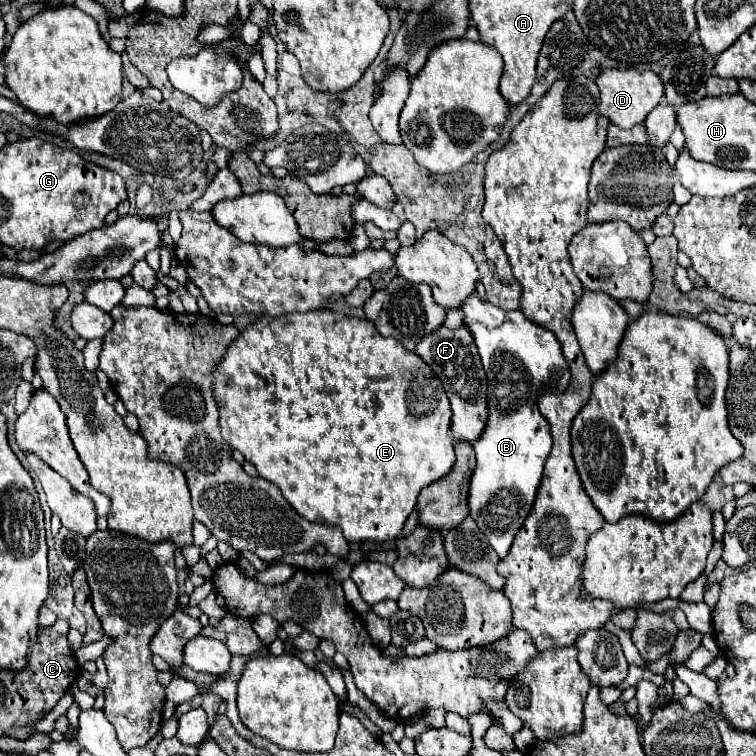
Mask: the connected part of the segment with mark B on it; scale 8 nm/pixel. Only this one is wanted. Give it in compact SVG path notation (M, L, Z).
M477 295L467 299L467 303L463 303L463 311L467 317L465 325L473 331L473 339L479 347L479 355L487 373L487 393L489 393L487 425L481 437L473 441L477 467L469 487L469 515L477 521L479 529L487 535L495 553L499 557L505 557L513 543L515 533L521 529L535 503L535 495L543 475L543 463L551 451L549 423L537 409L537 399L545 391L541 387L547 387L549 391L565 393L565 389L569 387L571 373L569 373L569 363L565 363L567 359L561 353L561 343L557 341L557 337L549 329L529 321L521 311L503 311L491 305L489 301L481 301Z

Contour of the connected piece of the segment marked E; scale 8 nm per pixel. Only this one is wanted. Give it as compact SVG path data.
M329 309L311 311L311 313L291 313L279 317L259 317L239 337L227 347L221 361L215 365L215 381L213 381L213 399L219 405L221 413L221 435L223 439L243 453L243 457L255 465L259 477L275 483L289 505L307 521L337 525L343 531L347 541L389 541L395 539L409 513L415 509L417 495L427 483L433 483L447 475L455 463L453 441L449 437L451 423L451 407L449 399L441 387L441 381L435 377L431 367L423 363L413 351L401 347L399 341L381 337L375 325L367 319L359 319L353 315L335 313Z

